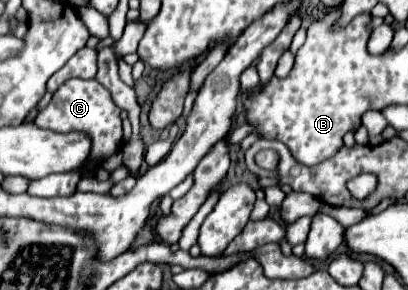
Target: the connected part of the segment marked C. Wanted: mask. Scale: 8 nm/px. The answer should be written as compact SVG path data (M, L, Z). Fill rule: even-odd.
M69 79L65 81L53 95L51 103L35 117L35 123L45 129L53 129L57 133L71 133L81 131L87 133L93 141L91 155L85 163L93 159L107 159L115 155L123 145L123 129L121 129L121 109L111 101L109 91L99 85L95 79Z

